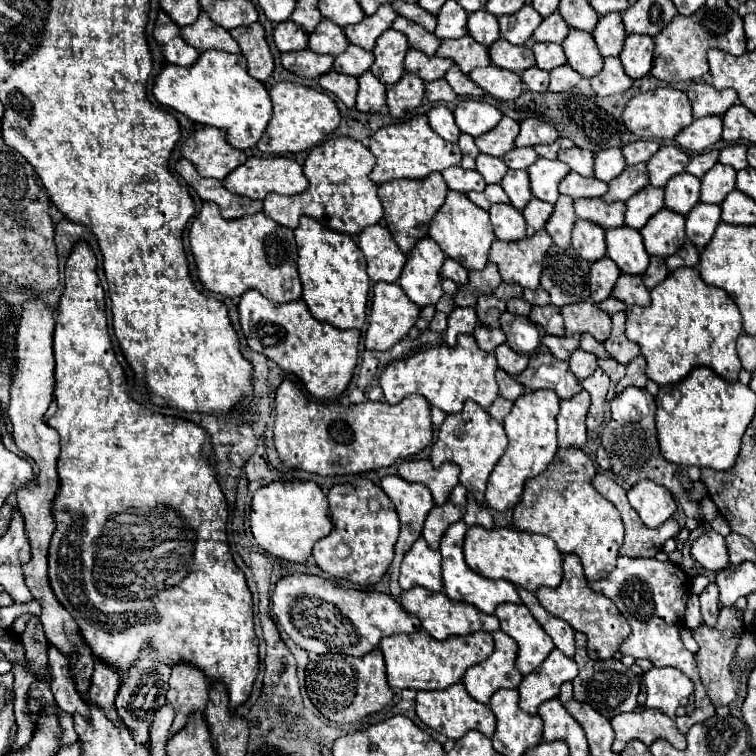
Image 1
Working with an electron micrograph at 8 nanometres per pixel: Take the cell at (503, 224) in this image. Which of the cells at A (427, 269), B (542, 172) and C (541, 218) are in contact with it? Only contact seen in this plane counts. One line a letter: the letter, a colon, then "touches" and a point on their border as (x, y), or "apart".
A: apart
B: apart
C: touches (525, 223)

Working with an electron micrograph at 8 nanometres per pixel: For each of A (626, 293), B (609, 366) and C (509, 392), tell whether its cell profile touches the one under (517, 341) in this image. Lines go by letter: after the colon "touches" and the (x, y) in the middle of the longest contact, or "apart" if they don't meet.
A: apart
B: apart
C: apart

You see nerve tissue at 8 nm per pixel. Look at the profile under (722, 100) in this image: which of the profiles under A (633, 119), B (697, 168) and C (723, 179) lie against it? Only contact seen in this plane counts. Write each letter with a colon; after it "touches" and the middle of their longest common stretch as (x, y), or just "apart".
A: touches (691, 105)
B: apart
C: apart

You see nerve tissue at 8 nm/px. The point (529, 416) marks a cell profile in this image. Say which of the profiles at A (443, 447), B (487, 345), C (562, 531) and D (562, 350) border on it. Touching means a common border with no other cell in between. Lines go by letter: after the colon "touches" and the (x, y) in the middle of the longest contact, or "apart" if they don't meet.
A: touches (497, 462)
B: apart
C: touches (533, 476)
D: apart

